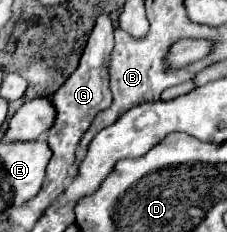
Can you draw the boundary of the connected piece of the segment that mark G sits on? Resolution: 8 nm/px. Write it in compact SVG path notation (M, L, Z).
M99 16L89 40L87 40L87 46L81 54L77 70L53 94L57 118L47 134L47 142L49 142L49 148L53 150L53 158L47 166L47 176L45 176L41 192L33 200L29 200L29 206L37 212L37 216L43 212L43 208L51 206L51 202L55 202L55 198L65 190L69 170L75 164L75 150L77 150L79 140L83 138L83 134L91 126L97 112L105 110L111 104L111 90L109 90L111 52L113 52L113 22L109 16Z

